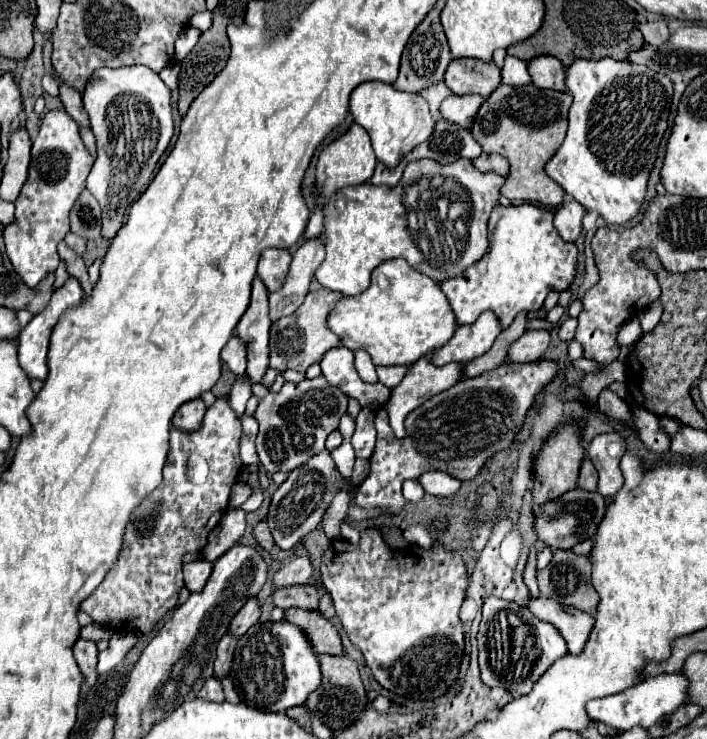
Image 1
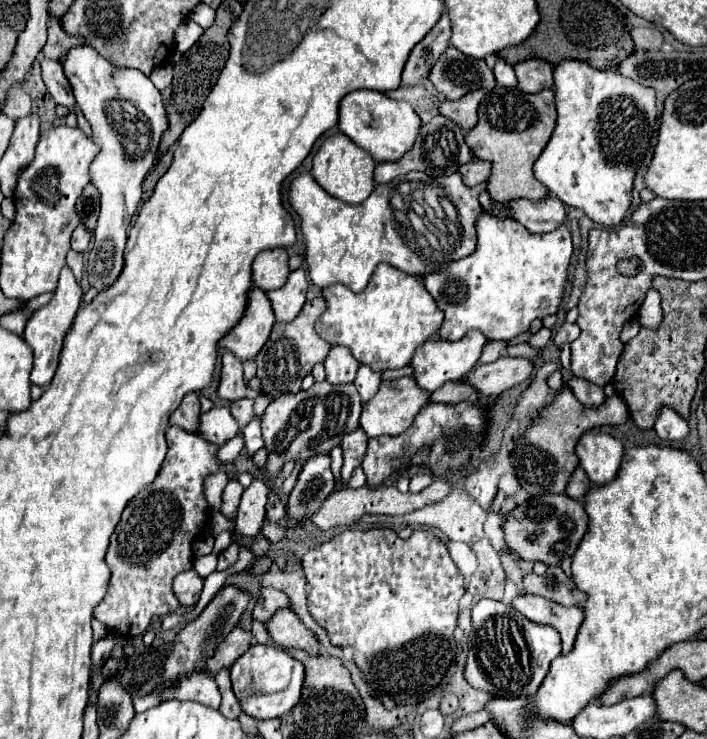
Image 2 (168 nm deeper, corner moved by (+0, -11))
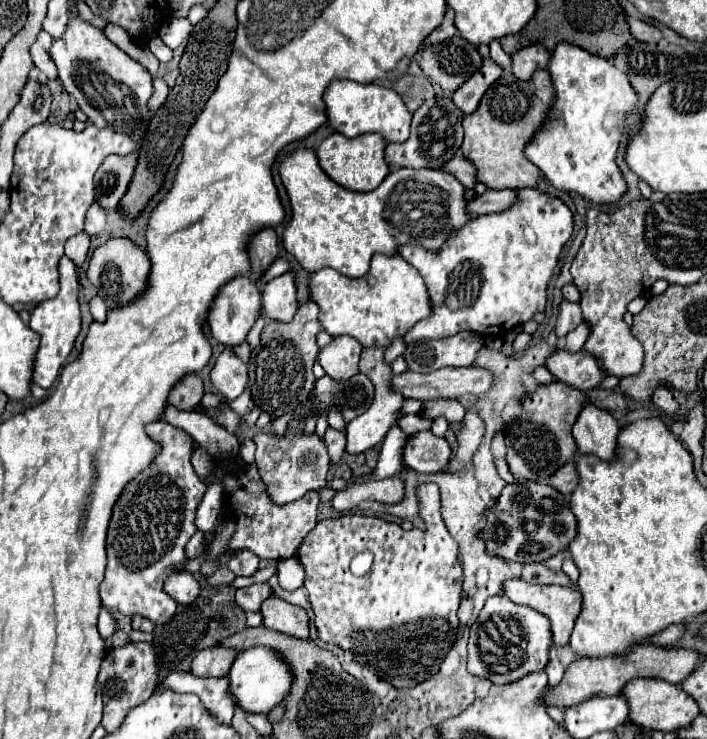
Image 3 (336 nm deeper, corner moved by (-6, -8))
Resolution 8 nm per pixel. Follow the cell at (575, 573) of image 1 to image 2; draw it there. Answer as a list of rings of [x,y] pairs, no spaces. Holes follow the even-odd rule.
[[[548,566],[544,576],[526,574],[524,576],[524,592],[532,596],[542,596],[554,600],[562,606],[584,606],[586,592],[580,592],[572,578],[564,574],[560,566]]]

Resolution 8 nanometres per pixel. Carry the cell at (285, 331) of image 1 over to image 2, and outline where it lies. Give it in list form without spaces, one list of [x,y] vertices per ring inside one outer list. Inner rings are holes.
[[[314,298],[304,304],[304,308],[296,320],[292,320],[288,324],[274,324],[268,342],[256,356],[258,378],[262,380],[262,392],[266,392],[274,398],[280,394],[286,394],[286,392],[296,394],[300,390],[302,378],[312,372],[314,364],[324,362],[324,358],[332,346],[328,342],[324,342],[314,330],[314,324],[324,314],[324,310],[326,310],[326,300]]]

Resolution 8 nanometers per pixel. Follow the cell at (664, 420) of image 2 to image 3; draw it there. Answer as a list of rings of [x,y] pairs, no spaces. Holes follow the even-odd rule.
[[[662,385],[654,389],[654,393],[652,393],[652,401],[654,401],[656,407],[660,407],[662,411],[672,413],[672,415],[680,409],[680,405],[678,405],[676,399],[672,397],[672,393],[670,393],[666,387],[662,387]]]

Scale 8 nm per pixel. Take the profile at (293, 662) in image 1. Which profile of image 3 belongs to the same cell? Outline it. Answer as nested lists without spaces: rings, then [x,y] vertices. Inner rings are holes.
[[[252,647],[236,655],[232,669],[228,673],[228,681],[228,693],[246,713],[268,713],[288,695],[292,675],[290,667],[282,661],[282,657],[276,651],[268,647]]]

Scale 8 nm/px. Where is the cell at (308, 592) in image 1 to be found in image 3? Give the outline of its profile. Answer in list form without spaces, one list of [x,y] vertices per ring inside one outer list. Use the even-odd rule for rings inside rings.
[[[254,583],[250,587],[236,591],[236,603],[244,611],[260,611],[260,605],[264,599],[272,595],[272,589],[268,583]]]

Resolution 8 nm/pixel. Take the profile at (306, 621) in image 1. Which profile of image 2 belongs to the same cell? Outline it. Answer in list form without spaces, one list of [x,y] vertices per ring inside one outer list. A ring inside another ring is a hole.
[[[278,610],[266,624],[274,644],[282,648],[298,648],[308,654],[320,654],[320,642],[312,630],[308,630],[292,610]]]

